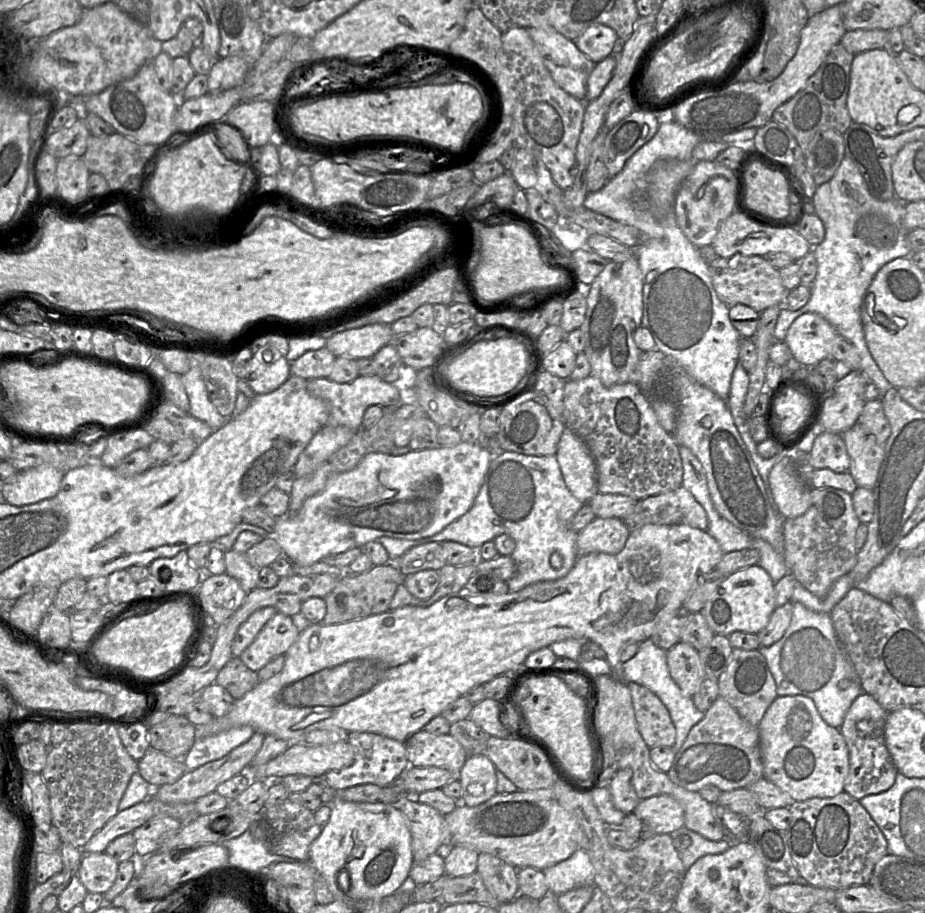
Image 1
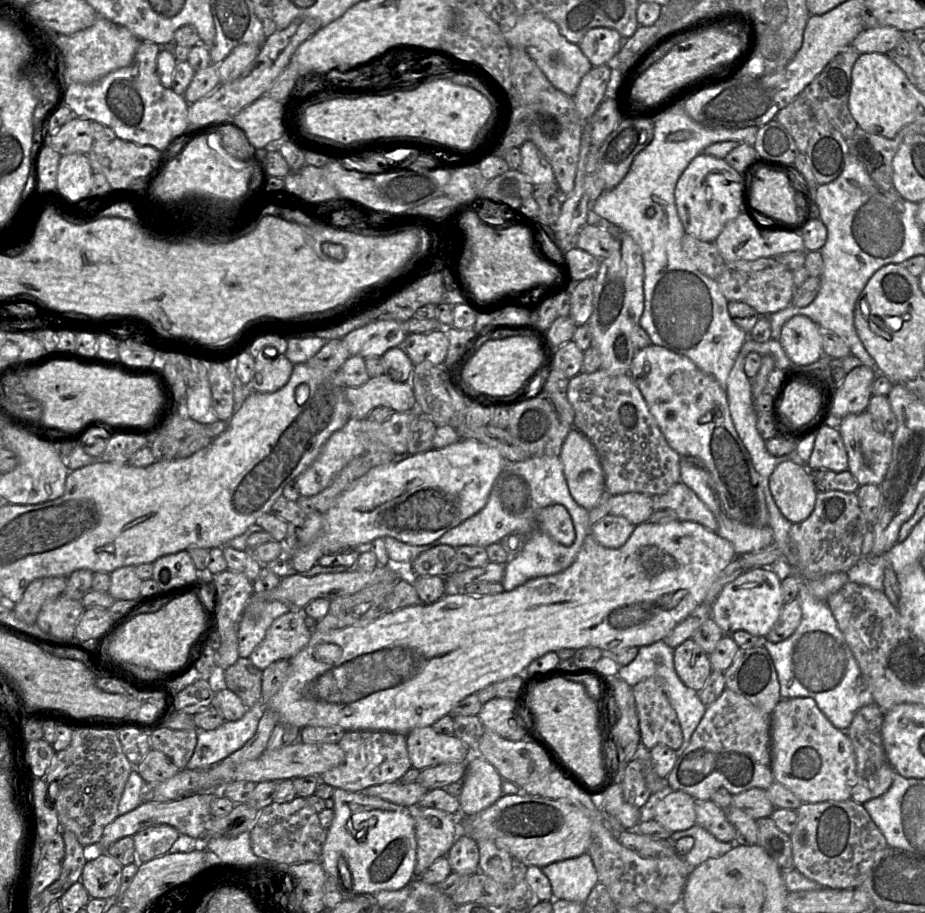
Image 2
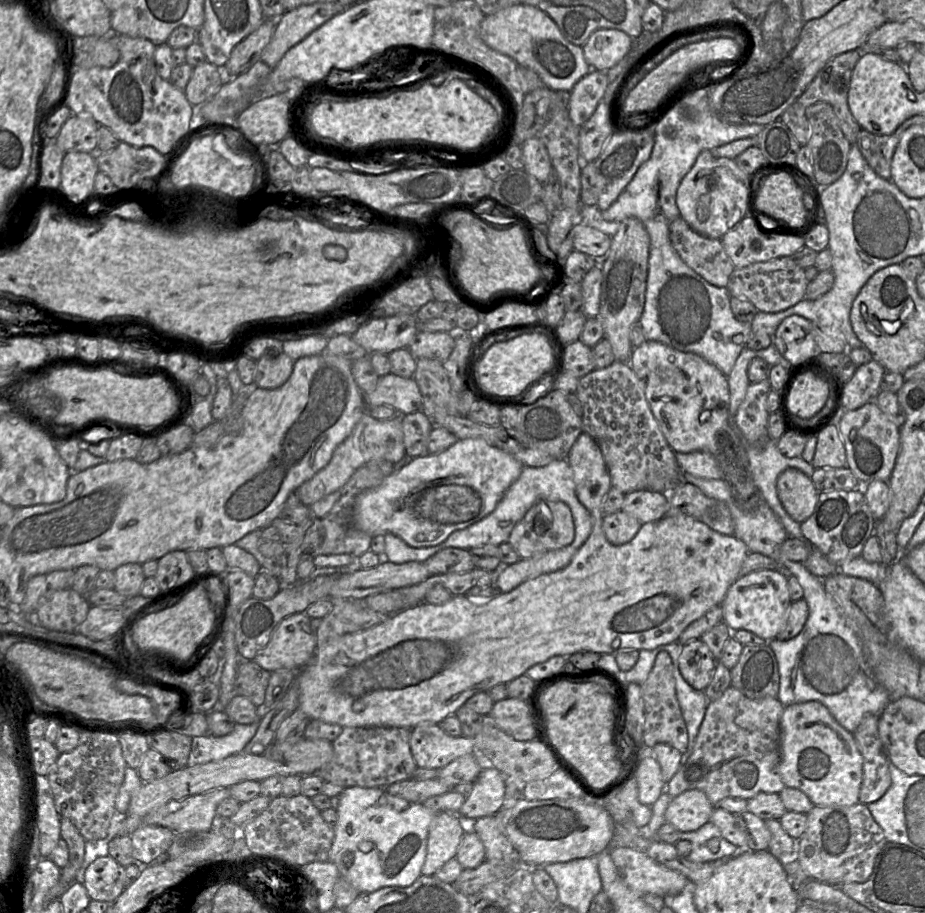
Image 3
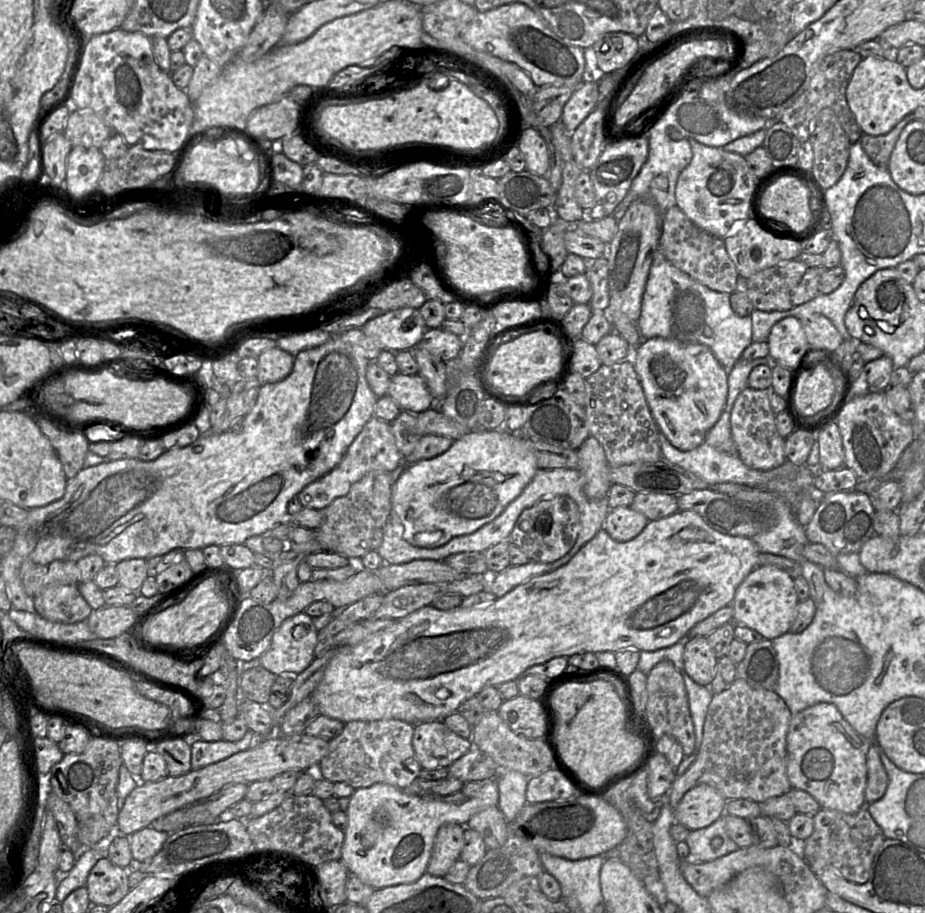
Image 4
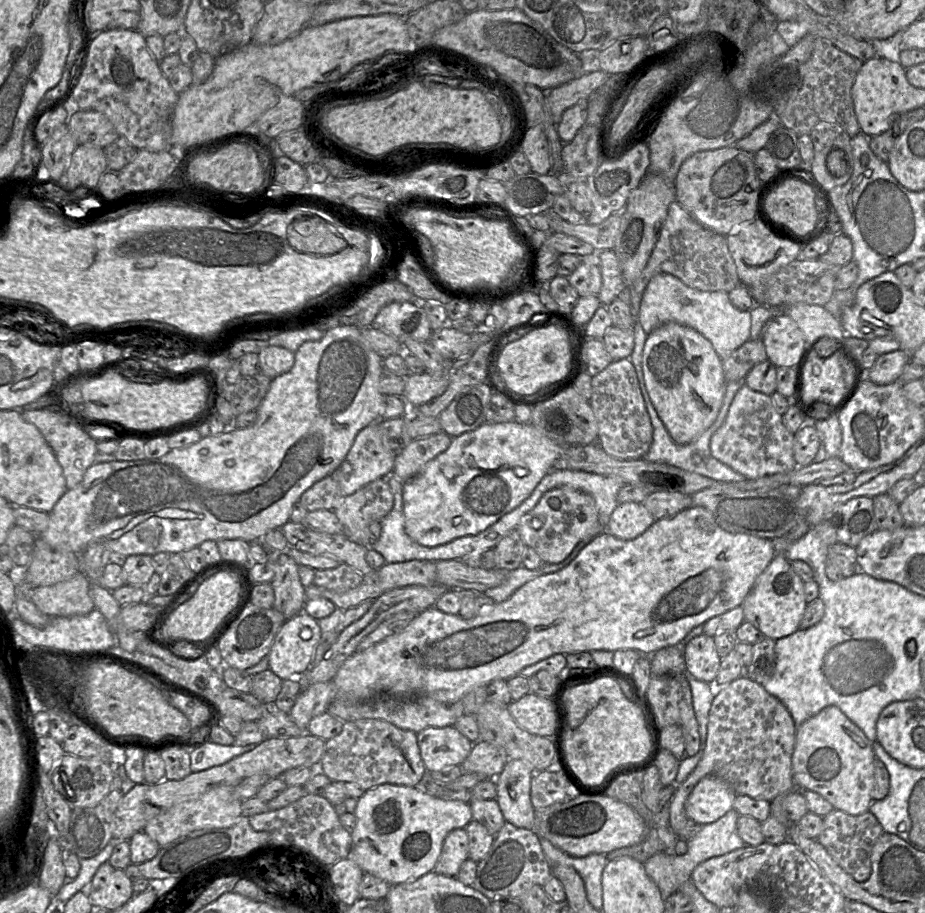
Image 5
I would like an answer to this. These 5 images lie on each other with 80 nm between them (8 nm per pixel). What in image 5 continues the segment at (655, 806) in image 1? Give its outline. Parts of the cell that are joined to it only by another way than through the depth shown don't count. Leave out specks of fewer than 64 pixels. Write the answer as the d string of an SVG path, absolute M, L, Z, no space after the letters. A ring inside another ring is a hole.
M708 775L693 788L685 803L687 817L698 824L711 824L733 809L737 794L724 780Z

